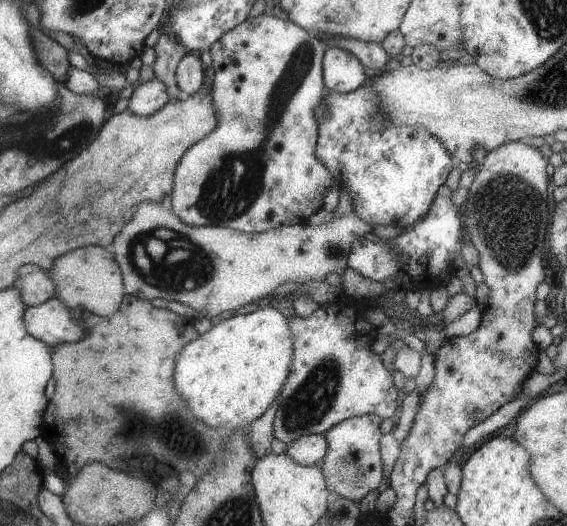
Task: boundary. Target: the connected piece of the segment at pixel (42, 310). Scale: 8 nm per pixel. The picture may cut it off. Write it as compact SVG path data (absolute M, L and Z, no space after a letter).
M55 295L36 306L26 307L23 325L28 334L47 345L76 342L84 336L83 323Z

